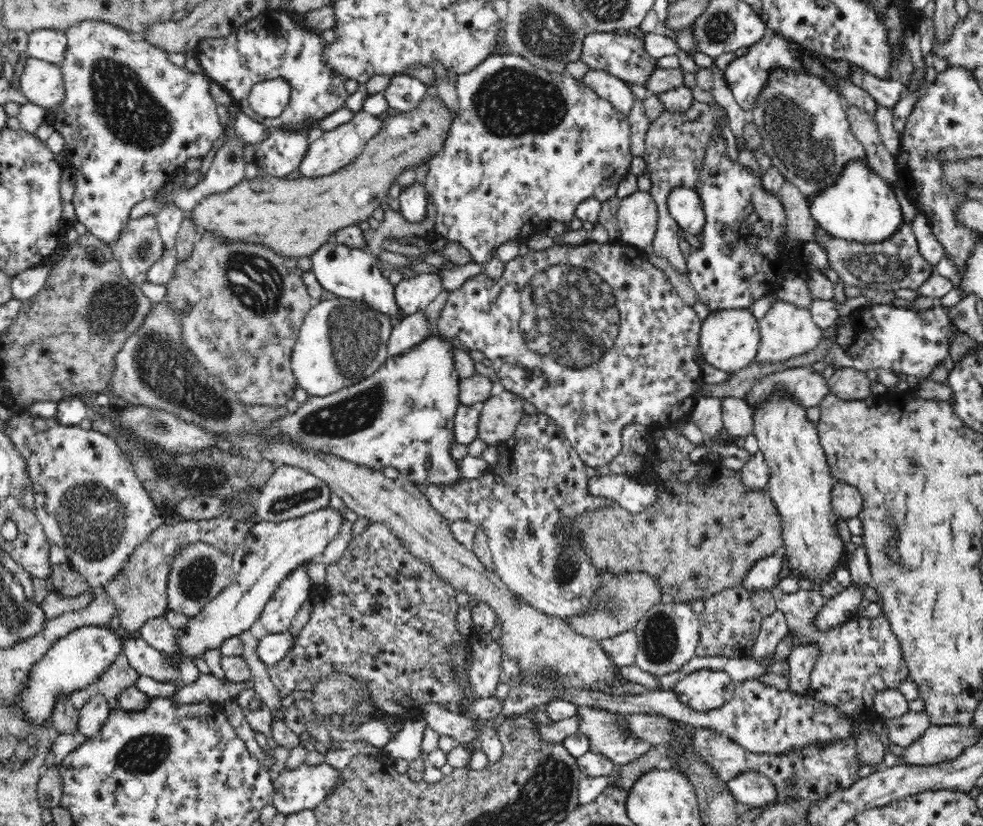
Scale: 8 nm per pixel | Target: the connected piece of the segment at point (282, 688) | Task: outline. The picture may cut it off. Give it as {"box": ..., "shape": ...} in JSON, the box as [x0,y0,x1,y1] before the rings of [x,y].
{"box":[268,522,476,720],"shape":[[[372,522],[368,529],[360,535],[353,536],[352,541],[345,550],[341,559],[339,559],[333,565],[326,566],[326,575],[323,584],[315,587],[311,593],[310,601],[313,604],[312,616],[309,621],[304,625],[304,628],[293,638],[292,648],[286,656],[277,662],[276,665],[268,666],[268,673],[270,674],[271,681],[274,683],[274,687],[278,690],[278,694],[282,698],[296,692],[296,690],[310,690],[314,688],[314,684],[318,684],[324,677],[328,677],[333,673],[342,673],[346,677],[352,677],[352,679],[360,679],[365,688],[367,688],[367,694],[369,694],[369,702],[366,702],[367,706],[376,706],[380,708],[382,712],[388,712],[397,716],[400,720],[416,720],[422,717],[422,706],[426,702],[432,702],[440,705],[445,705],[447,702],[456,702],[460,705],[460,702],[464,700],[466,694],[470,694],[470,687],[468,683],[460,683],[455,678],[455,671],[457,669],[464,669],[469,672],[470,665],[472,664],[472,649],[471,643],[476,639],[476,630],[472,632],[472,636],[467,640],[462,638],[462,634],[458,631],[458,624],[456,623],[456,616],[458,616],[458,602],[456,597],[458,592],[452,585],[448,584],[444,579],[436,575],[436,571],[432,568],[432,565],[428,565],[426,561],[418,559],[418,557],[412,555],[405,545],[382,523]]]}

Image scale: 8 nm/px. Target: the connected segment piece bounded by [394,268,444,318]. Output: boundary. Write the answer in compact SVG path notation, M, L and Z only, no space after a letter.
M439 271L420 273L411 279L403 279L394 286L394 296L399 316L405 317L423 311L444 287L441 285Z

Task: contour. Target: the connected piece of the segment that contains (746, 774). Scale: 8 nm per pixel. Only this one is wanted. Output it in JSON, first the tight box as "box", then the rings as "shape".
{"box":[727,769,777,808],"shape":[[[748,769],[731,778],[727,789],[744,807],[758,808],[771,803],[777,795],[772,781],[764,774]]]}

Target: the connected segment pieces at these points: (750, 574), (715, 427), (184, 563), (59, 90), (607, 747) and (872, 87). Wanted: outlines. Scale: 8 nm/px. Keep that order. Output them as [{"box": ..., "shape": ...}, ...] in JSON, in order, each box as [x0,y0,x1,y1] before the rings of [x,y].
[{"box":[741,555,784,593],"shape":[[[776,555],[756,561],[744,575],[741,585],[750,593],[754,590],[772,590],[780,580],[784,562]]]},{"box":[690,397,724,438],"shape":[[[699,397],[690,415],[692,421],[704,436],[711,438],[724,431],[722,398]]]},{"box":[167,542,234,617],"shape":[[[204,542],[186,545],[173,556],[171,562],[167,582],[167,608],[185,614],[187,617],[194,617],[232,582],[232,578],[234,578],[232,556]]]},{"box":[18,58,64,110],"shape":[[[28,58],[18,89],[26,96],[28,103],[36,104],[49,110],[62,102],[64,98],[64,81],[58,64],[36,58]]]},{"box":[575,705,653,766],"shape":[[[577,705],[575,716],[579,718],[577,732],[589,740],[590,751],[602,754],[617,766],[627,765],[640,758],[653,746],[626,729],[622,714]]]},{"box":[849,67,902,110],"shape":[[[856,67],[851,72],[849,81],[868,92],[878,105],[888,109],[893,110],[896,103],[901,100],[902,82],[897,78],[879,79],[862,67]]]}]

